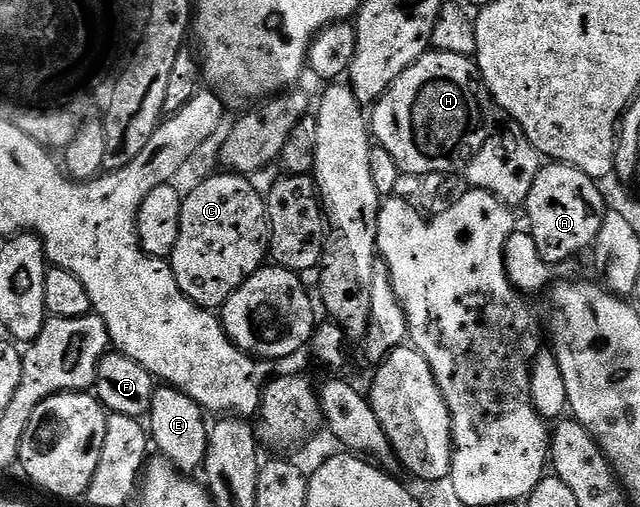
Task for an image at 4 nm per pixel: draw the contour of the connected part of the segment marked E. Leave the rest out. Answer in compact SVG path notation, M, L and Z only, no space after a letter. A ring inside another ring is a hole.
M157 386L153 389L151 410L147 417L147 428L151 433L152 443L162 457L183 473L193 474L205 463L205 455L208 452L208 440L210 425L205 424L207 413L205 409L195 402L183 390L168 386Z

